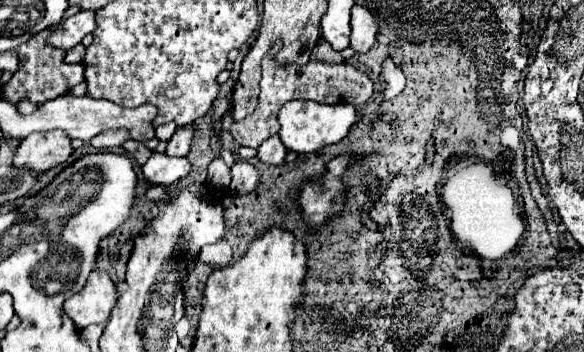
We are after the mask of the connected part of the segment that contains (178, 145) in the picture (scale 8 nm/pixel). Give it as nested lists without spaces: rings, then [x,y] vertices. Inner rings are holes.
[[[183,125],[183,127],[177,127],[175,135],[169,139],[167,143],[167,151],[169,155],[175,155],[175,157],[185,157],[189,153],[189,147],[191,147],[191,139],[193,139],[193,125]]]

